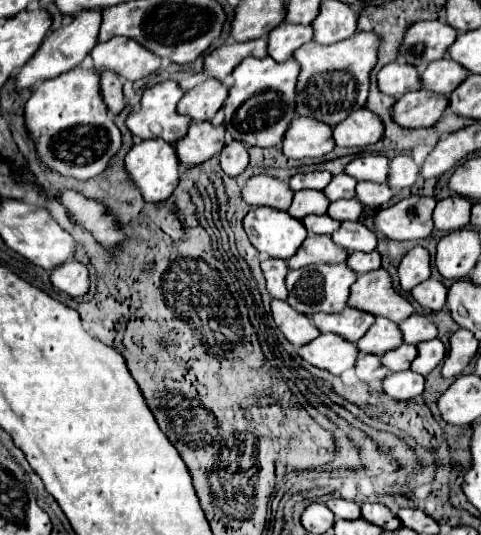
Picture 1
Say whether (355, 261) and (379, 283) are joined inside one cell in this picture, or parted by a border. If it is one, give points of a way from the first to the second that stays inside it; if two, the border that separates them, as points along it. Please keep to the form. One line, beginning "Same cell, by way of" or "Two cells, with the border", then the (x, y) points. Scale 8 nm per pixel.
Two cells, with the border (357, 276), (381, 268)

